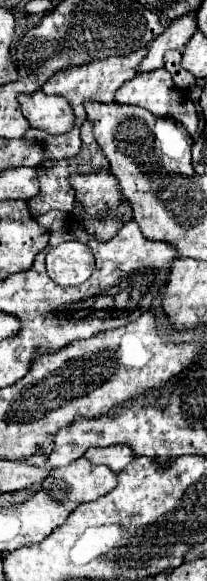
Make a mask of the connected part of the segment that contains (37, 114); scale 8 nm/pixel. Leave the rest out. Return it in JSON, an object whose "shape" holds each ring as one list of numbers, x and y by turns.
{"shape":[[42,90,18,98,22,114,34,128,42,128,50,134,64,134,74,126,74,114,70,104,62,96,46,96]]}

